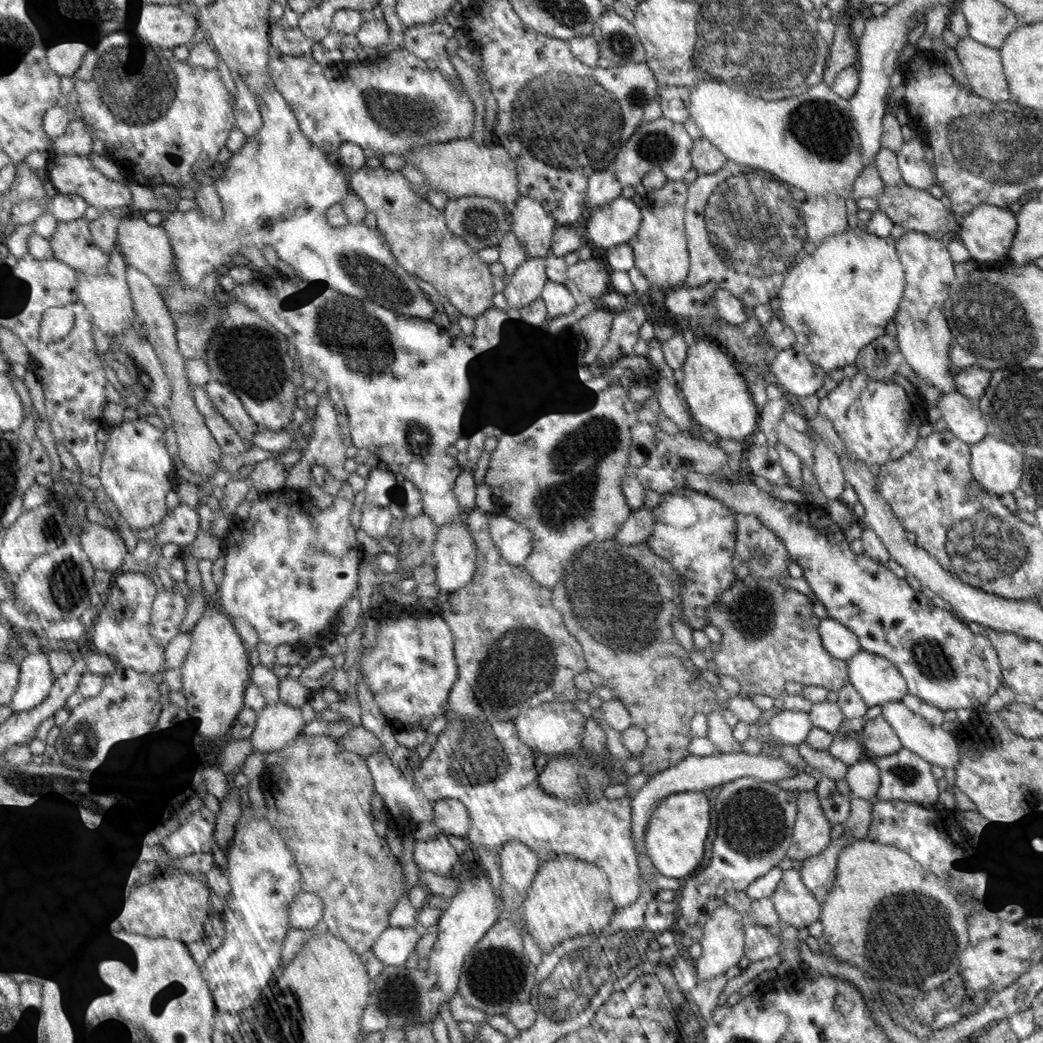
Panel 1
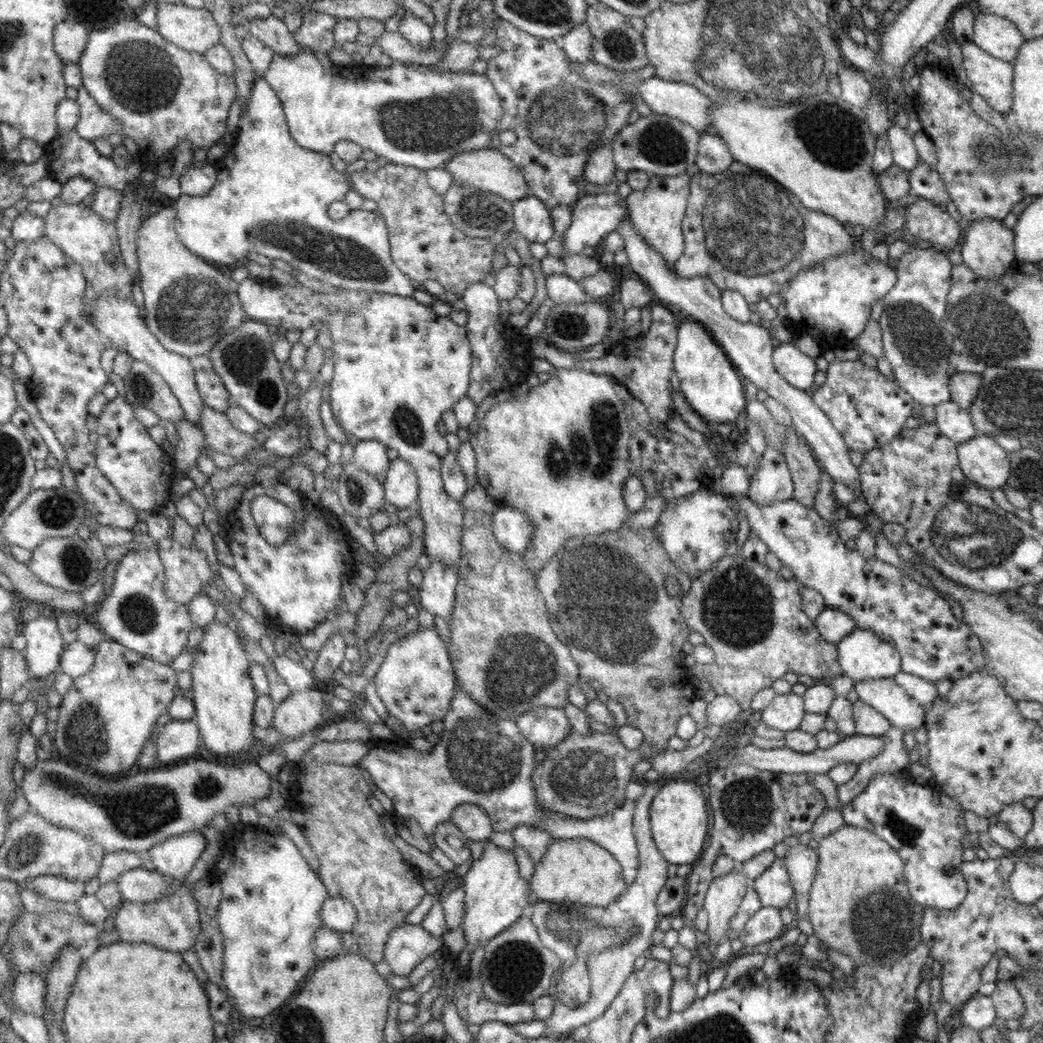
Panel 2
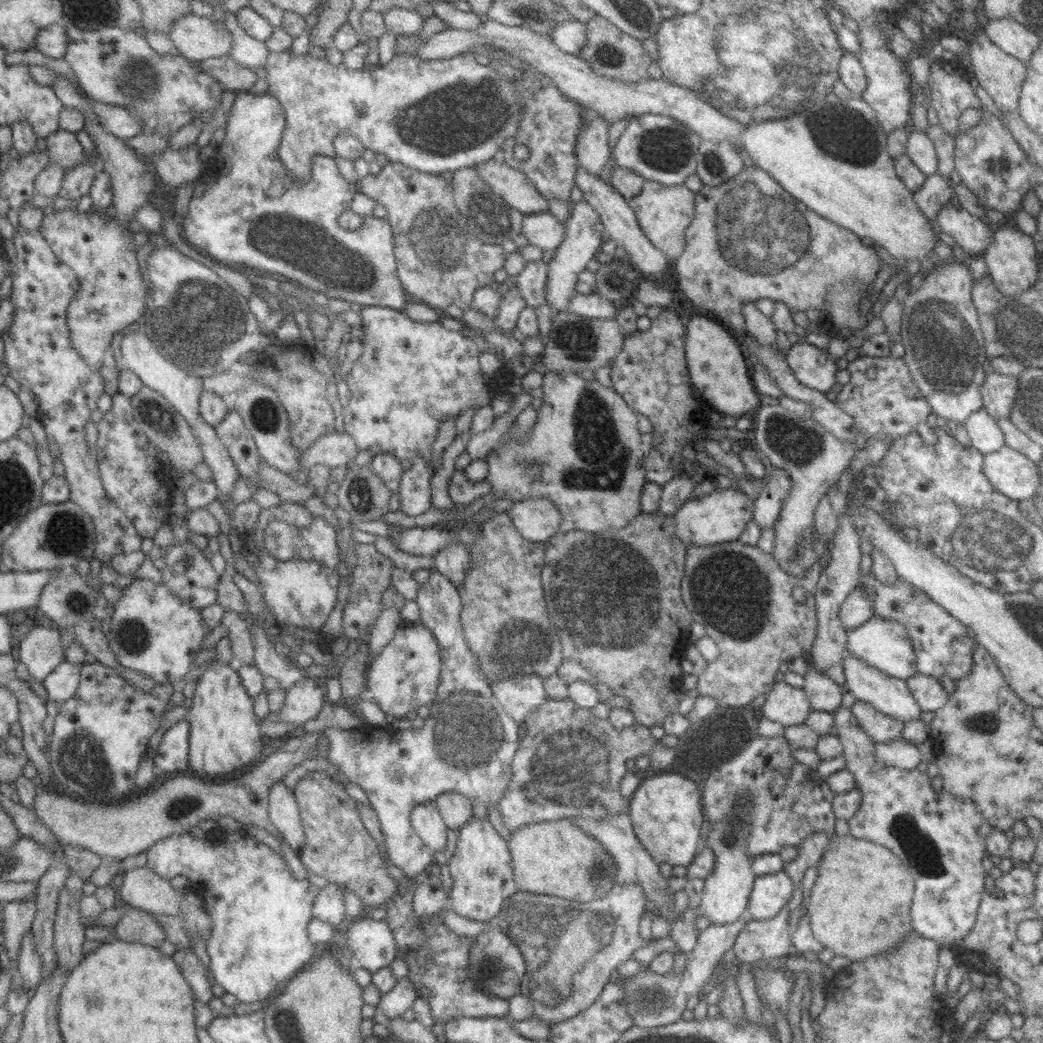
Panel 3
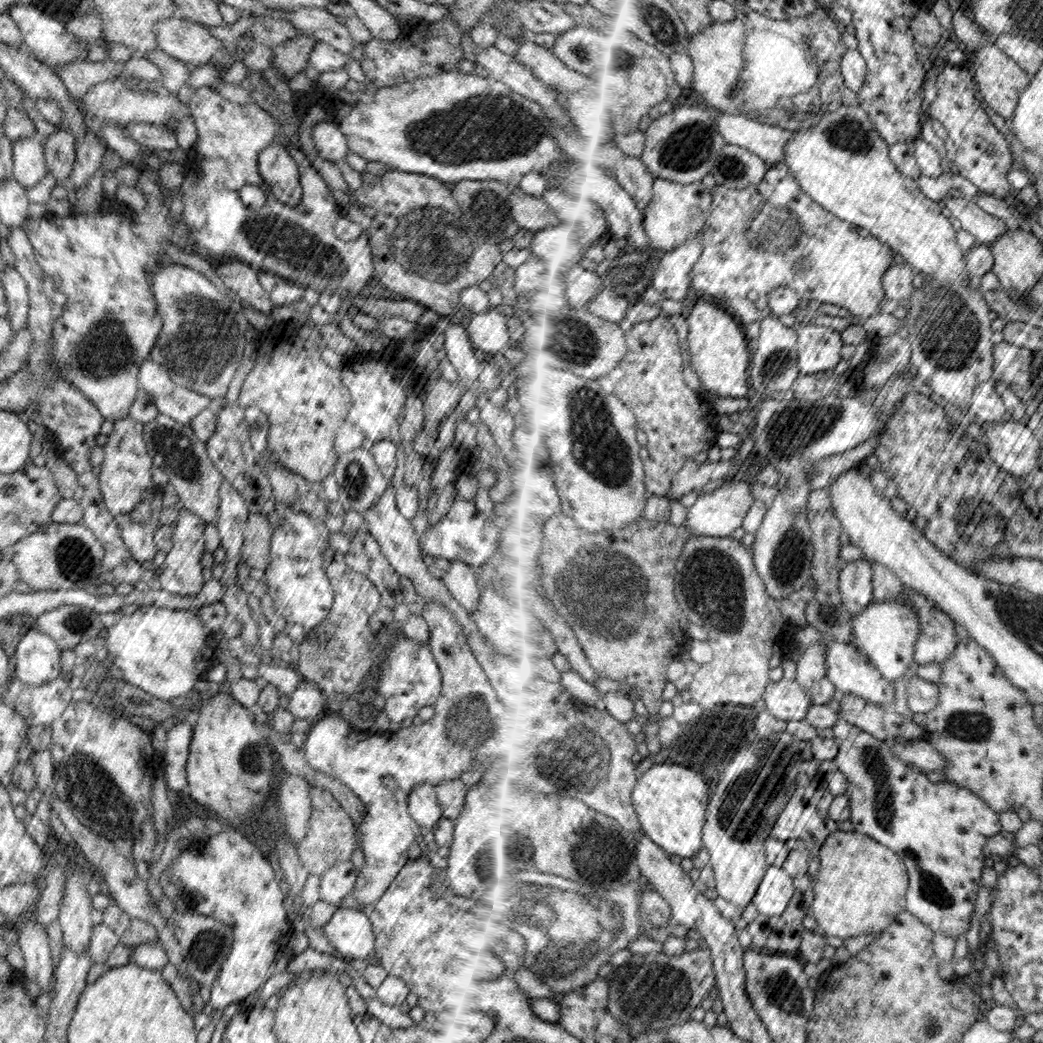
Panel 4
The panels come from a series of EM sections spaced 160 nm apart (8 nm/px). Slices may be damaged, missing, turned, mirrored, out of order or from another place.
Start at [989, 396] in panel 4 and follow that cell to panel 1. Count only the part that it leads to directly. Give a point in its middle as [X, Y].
[961, 415]

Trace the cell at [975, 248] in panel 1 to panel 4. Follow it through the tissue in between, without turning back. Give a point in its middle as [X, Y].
[1019, 263]

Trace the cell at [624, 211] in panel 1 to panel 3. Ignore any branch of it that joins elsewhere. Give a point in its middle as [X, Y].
[584, 233]

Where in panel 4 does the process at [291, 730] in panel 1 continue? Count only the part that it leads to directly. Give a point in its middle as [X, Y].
[306, 702]

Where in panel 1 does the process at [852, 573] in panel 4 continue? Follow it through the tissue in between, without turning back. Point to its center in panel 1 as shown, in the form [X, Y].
[837, 641]

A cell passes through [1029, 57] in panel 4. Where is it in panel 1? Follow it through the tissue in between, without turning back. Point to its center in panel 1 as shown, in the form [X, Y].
[989, 23]

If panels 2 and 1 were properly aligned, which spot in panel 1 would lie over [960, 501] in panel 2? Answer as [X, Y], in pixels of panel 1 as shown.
[976, 511]

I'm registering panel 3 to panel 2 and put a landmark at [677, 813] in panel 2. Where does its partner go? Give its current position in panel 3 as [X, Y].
[666, 811]

